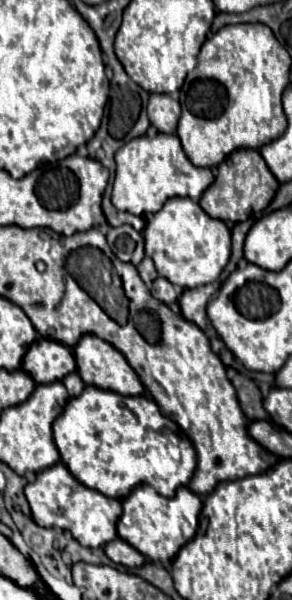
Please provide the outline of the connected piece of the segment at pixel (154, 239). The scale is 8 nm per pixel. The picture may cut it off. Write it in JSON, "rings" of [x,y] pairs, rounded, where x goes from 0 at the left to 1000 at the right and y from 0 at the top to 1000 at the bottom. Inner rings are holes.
{"rings":[[[586,328],[558,348],[545,348],[503,372],[497,385],[497,432],[476,438],[483,465],[517,475],[545,458],[579,465],[592,475],[627,482],[661,482],[682,475],[729,472],[791,425],[791,388],[764,368],[716,362],[682,338],[647,328]],[[517,432],[524,435],[517,435]],[[531,438],[531,442],[524,442]]]}

